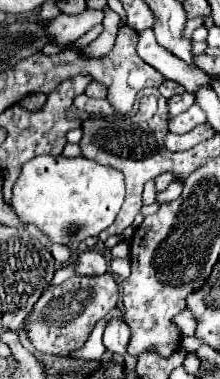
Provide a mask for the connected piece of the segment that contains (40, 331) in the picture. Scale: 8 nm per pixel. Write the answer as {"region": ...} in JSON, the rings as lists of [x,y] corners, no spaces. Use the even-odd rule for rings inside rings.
{"region":[[[105,272],[101,276],[73,276],[63,284],[49,286],[41,294],[31,314],[25,318],[23,330],[35,350],[39,350],[41,354],[53,354],[65,360],[73,360],[71,354],[85,346],[97,320],[113,310],[117,306],[117,300],[117,284],[111,272]]]}

